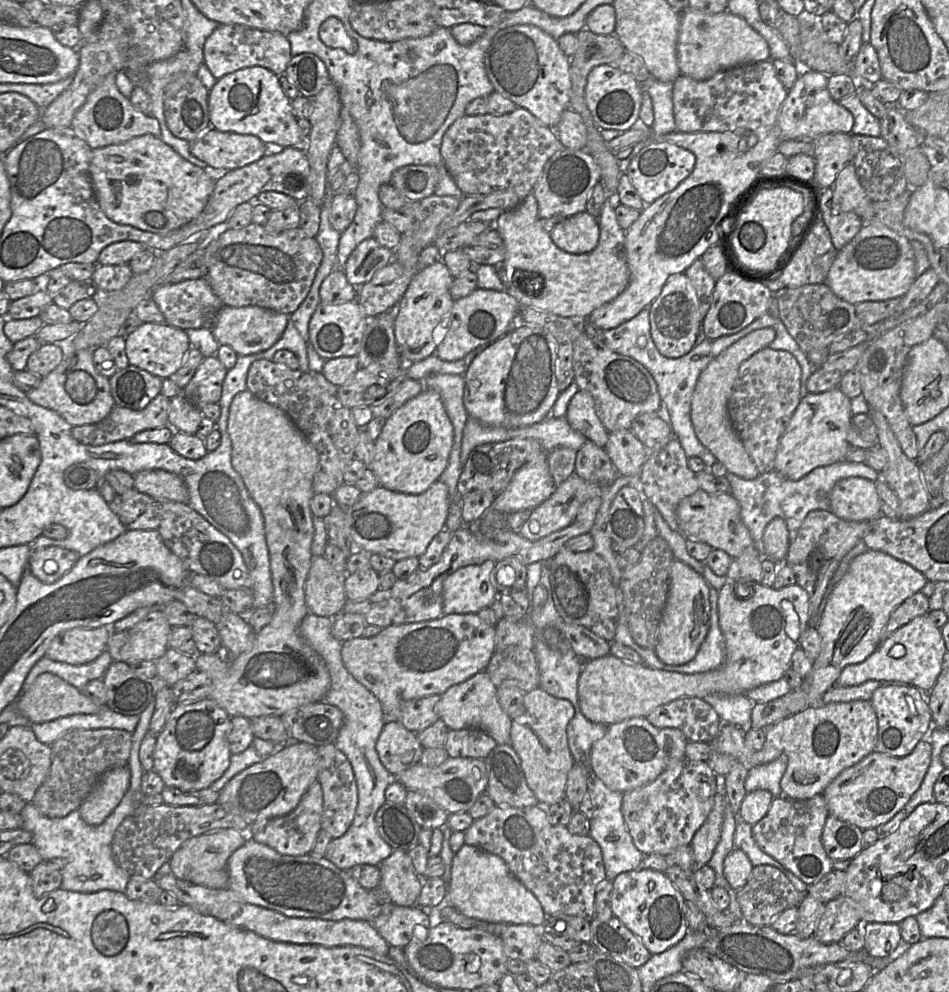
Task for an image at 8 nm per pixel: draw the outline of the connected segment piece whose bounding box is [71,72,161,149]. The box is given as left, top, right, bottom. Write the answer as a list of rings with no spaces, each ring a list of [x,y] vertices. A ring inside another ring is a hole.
[[[109,73],[102,80],[77,111],[71,123],[71,127],[91,149],[122,144],[144,134],[152,134],[156,137],[160,137],[161,134],[157,119],[136,110],[129,98],[121,94],[115,83],[116,73]]]

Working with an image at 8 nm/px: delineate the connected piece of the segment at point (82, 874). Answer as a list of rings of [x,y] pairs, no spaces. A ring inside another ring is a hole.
[[[129,758],[128,766],[131,774],[129,789],[114,811],[98,826],[88,825],[81,818],[78,810],[62,818],[47,818],[32,803],[26,803],[20,812],[21,828],[32,834],[31,844],[37,848],[43,861],[53,859],[65,861],[61,869],[61,889],[81,893],[95,893],[101,890],[125,893],[131,876],[115,863],[112,856],[112,841],[121,822],[136,807],[145,772],[139,758]]]

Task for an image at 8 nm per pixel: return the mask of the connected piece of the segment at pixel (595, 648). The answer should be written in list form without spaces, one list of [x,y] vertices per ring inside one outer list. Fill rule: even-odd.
[[[561,621],[559,630],[571,643],[574,652],[587,660],[610,654],[610,642],[599,637],[589,629]]]

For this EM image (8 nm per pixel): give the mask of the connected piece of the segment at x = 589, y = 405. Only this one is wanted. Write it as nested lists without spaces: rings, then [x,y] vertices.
[[[580,389],[576,392],[568,404],[565,417],[572,429],[605,448],[609,433],[597,415],[595,400],[589,392]]]

